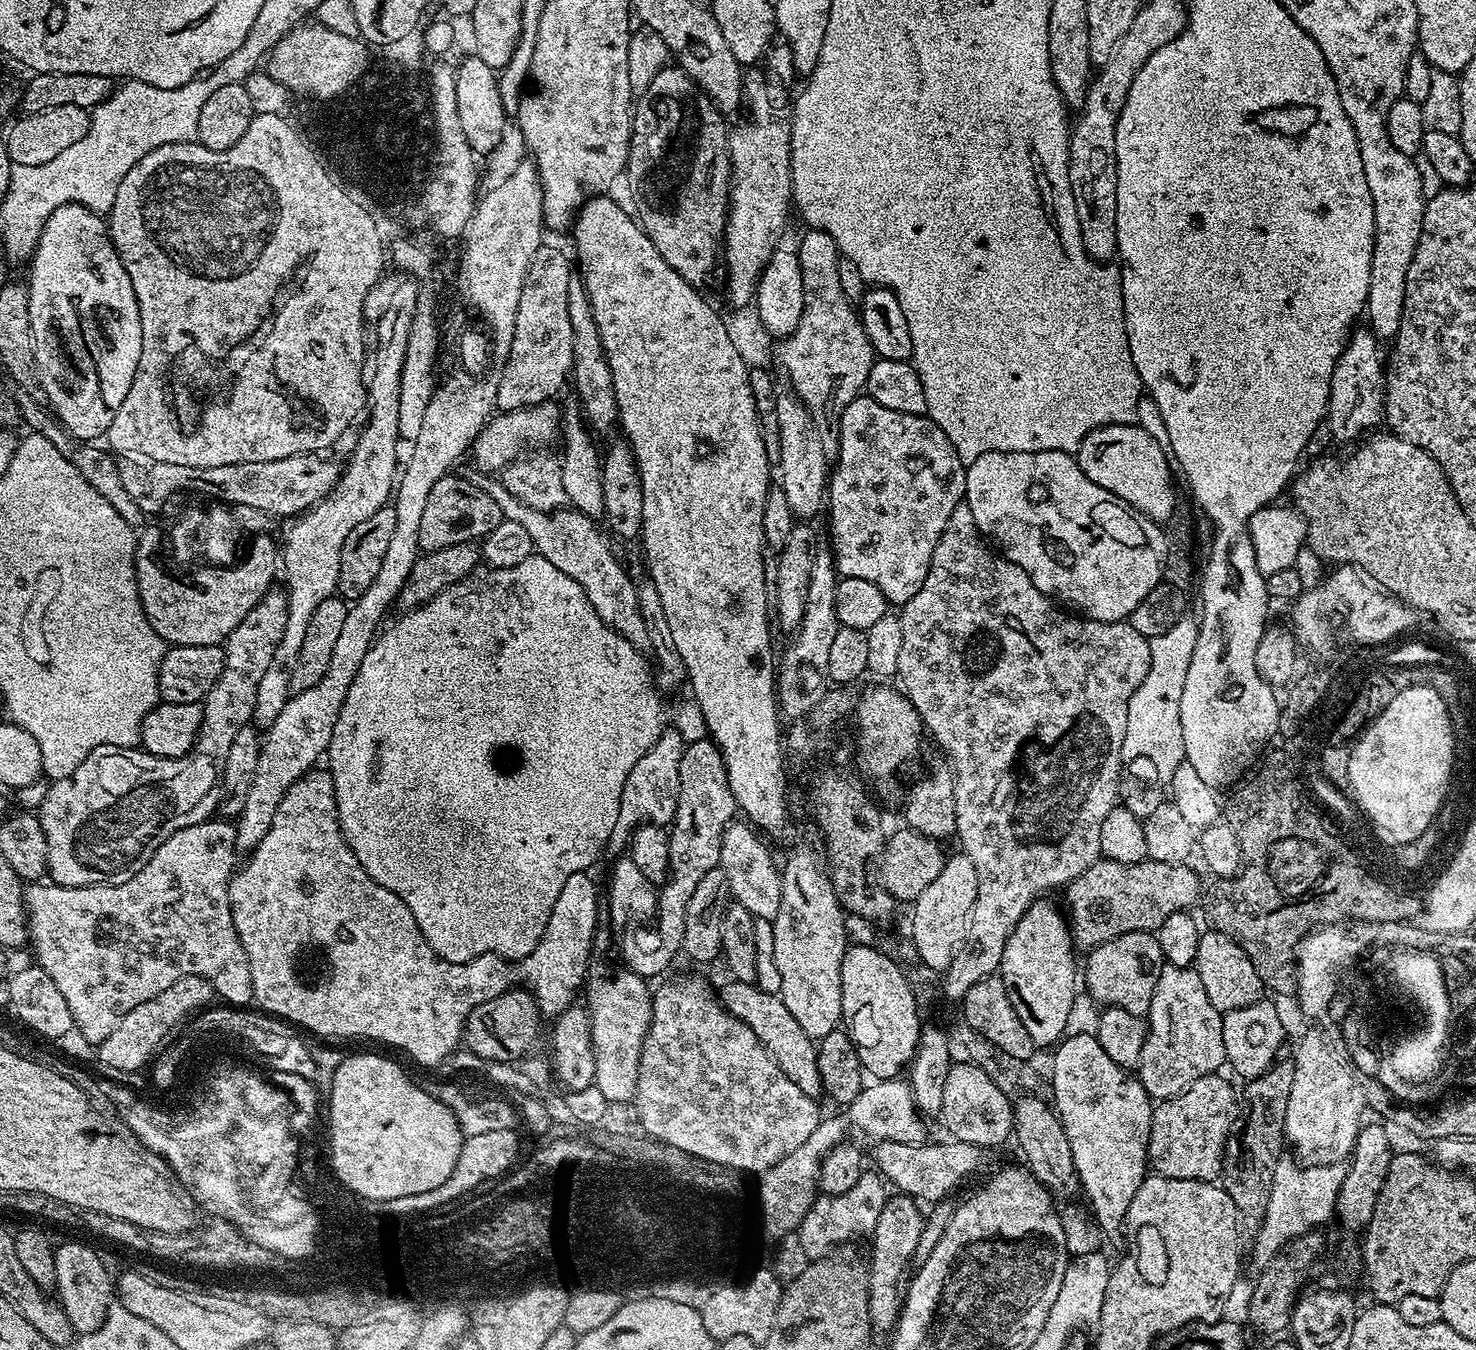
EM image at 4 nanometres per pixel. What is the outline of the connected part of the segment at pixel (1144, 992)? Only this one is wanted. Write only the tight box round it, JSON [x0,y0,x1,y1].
[1082,932,1166,1017]

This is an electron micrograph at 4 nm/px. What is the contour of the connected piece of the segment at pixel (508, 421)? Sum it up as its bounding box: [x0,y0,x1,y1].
[470,399,562,474]

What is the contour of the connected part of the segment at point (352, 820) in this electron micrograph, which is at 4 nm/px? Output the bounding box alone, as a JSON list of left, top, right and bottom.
[326,554,662,964]

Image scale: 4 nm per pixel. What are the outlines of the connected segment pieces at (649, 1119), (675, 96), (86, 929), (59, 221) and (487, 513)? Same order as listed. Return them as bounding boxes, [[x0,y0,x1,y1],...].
[[634,976,822,1173],[626,66,732,286],[24,818,253,1046],[26,204,142,442],[418,474,504,553]]

